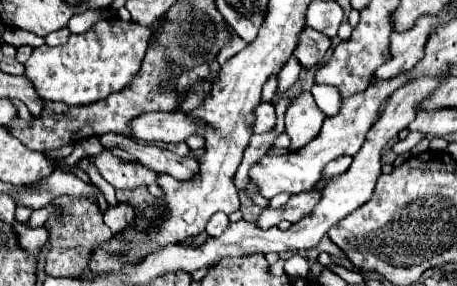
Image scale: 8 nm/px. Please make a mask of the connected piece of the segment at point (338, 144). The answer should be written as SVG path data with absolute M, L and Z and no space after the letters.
M411 71L407 73L401 73L393 79L383 79L383 81L377 81L373 85L367 87L367 91L355 95L355 97L347 97L343 101L343 109L335 115L335 117L329 117L319 135L315 137L315 141L311 141L311 145L307 145L307 149L299 149L299 153L285 153L285 155L275 155L275 157L269 157L265 155L257 165L251 167L249 171L249 177L253 183L257 183L261 195L265 199L271 199L273 195L277 193L305 193L305 191L311 191L323 177L323 169L329 161L341 157L341 155L355 155L361 147L363 147L363 141L371 129L371 125L375 125L377 117L379 117L379 107L381 103L395 91L399 89L401 85L405 85L405 81L409 81L411 77Z

